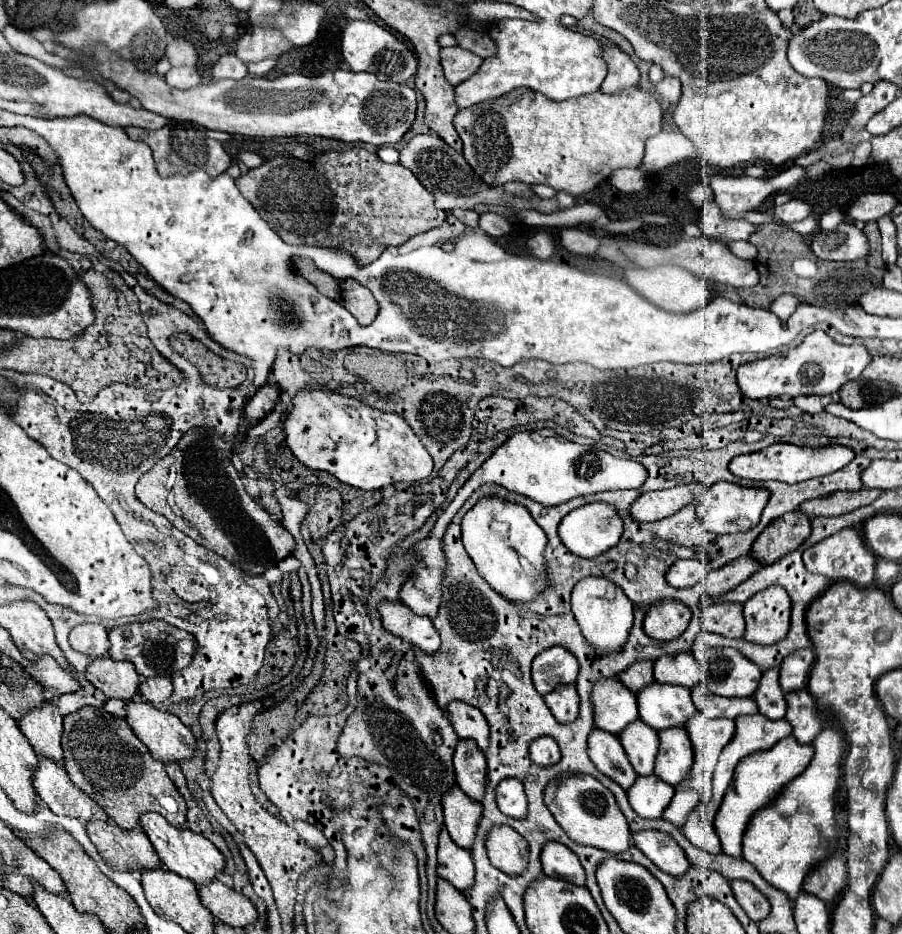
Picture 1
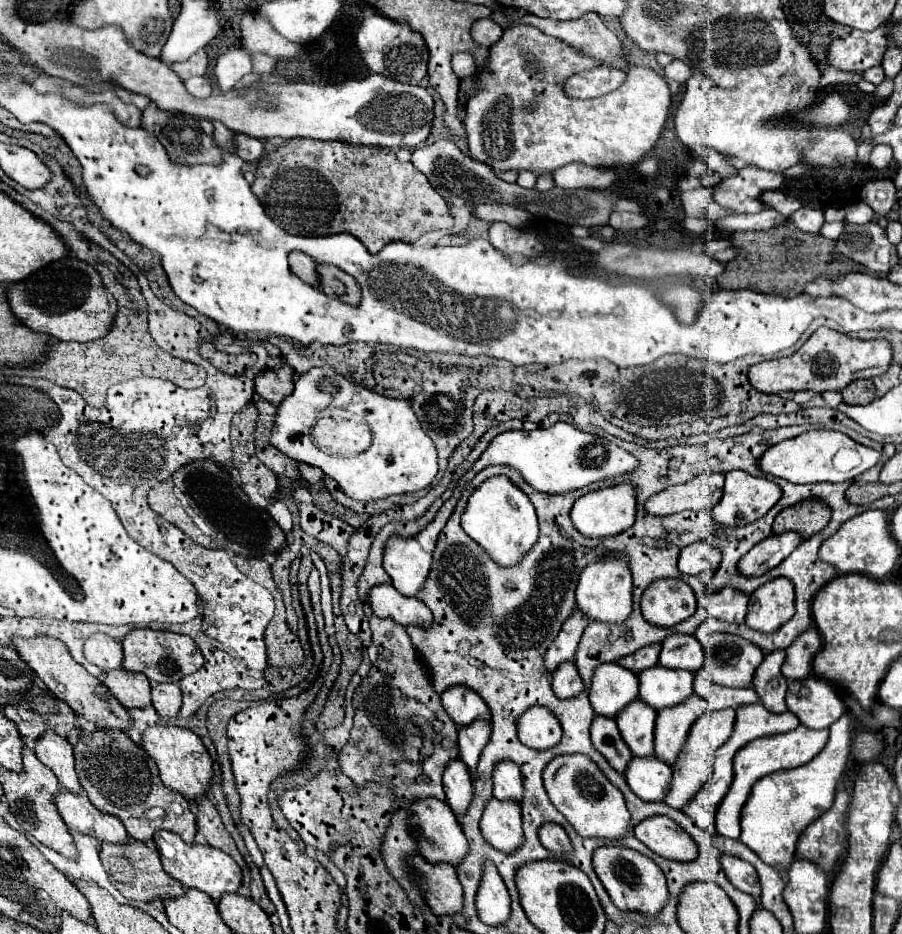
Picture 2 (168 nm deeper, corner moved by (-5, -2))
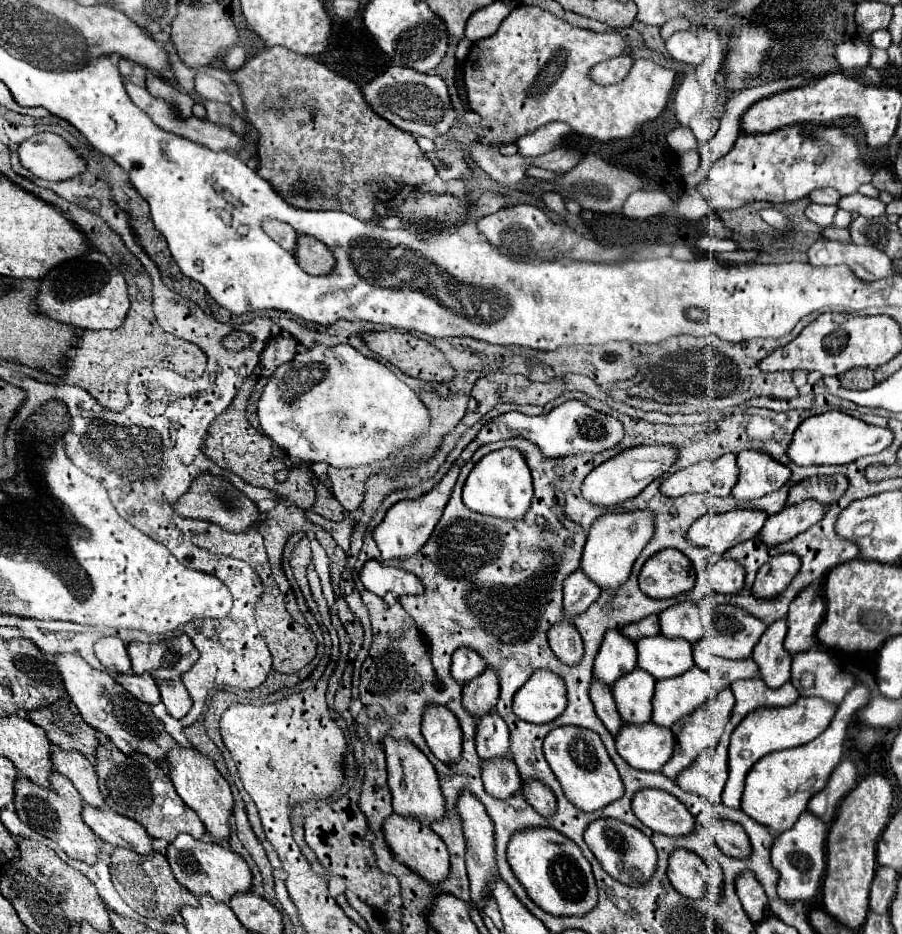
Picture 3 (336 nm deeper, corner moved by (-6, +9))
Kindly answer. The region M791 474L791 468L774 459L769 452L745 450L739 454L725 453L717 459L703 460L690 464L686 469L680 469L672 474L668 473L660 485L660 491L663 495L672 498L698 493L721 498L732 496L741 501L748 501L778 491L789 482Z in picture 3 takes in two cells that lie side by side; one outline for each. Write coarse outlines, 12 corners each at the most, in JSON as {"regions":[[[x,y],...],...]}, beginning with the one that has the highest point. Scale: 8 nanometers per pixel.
{"regions":[[[769,452],[737,454],[738,480],[741,501],[778,491],[791,468]],[[737,454],[668,473],[660,491],[724,498],[739,472]]]}

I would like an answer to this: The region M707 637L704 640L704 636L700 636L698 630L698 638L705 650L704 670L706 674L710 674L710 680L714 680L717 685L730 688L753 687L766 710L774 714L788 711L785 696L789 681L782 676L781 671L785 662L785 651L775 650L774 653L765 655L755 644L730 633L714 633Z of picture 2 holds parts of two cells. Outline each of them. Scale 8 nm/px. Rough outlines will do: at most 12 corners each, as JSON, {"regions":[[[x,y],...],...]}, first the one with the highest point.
{"regions":[[[730,633],[704,640],[704,670],[717,685],[753,687],[765,657]],[[785,651],[765,655],[753,690],[774,714],[788,711]]]}

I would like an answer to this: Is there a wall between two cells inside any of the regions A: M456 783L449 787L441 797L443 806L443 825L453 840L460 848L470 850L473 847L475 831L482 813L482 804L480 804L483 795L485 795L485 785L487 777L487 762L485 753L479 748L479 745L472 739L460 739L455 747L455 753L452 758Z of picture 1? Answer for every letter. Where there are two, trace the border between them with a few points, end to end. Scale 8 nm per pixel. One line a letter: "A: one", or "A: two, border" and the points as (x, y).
A: two, border (456, 783), (470, 797), (479, 801)

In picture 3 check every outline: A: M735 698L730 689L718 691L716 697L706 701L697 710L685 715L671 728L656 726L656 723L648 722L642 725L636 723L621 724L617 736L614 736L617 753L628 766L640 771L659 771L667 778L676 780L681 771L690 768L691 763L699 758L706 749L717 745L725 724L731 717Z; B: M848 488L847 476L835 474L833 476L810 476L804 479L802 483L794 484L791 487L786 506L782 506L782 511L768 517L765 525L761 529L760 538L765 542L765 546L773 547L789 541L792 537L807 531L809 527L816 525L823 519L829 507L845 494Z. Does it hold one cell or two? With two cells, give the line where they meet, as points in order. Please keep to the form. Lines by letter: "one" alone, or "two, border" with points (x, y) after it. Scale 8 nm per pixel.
A: two, border (671, 728), (674, 739), (673, 749), (668, 759), (660, 768), (661, 771)
B: two, border (786, 505), (815, 498), (828, 507)

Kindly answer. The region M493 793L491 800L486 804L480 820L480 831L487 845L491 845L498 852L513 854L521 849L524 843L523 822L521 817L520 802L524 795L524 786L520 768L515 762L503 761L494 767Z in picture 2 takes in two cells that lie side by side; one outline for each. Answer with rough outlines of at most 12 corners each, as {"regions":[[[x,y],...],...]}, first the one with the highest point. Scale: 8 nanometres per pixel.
{"regions":[[[515,762],[494,767],[492,797],[520,803],[524,786]],[[491,797],[480,820],[487,845],[524,843],[520,803]]]}

